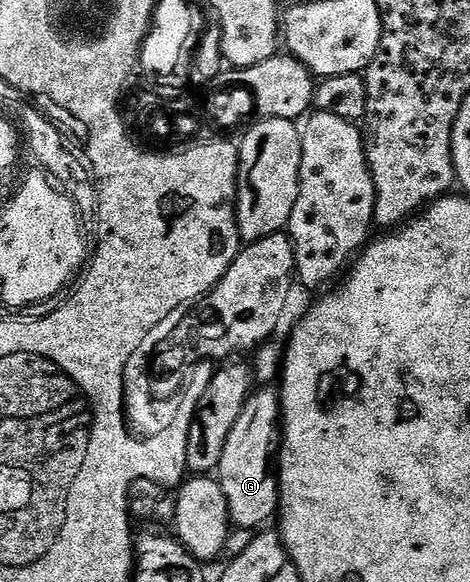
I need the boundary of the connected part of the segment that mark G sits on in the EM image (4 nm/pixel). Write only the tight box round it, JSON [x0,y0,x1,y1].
[218,388,281,530]

